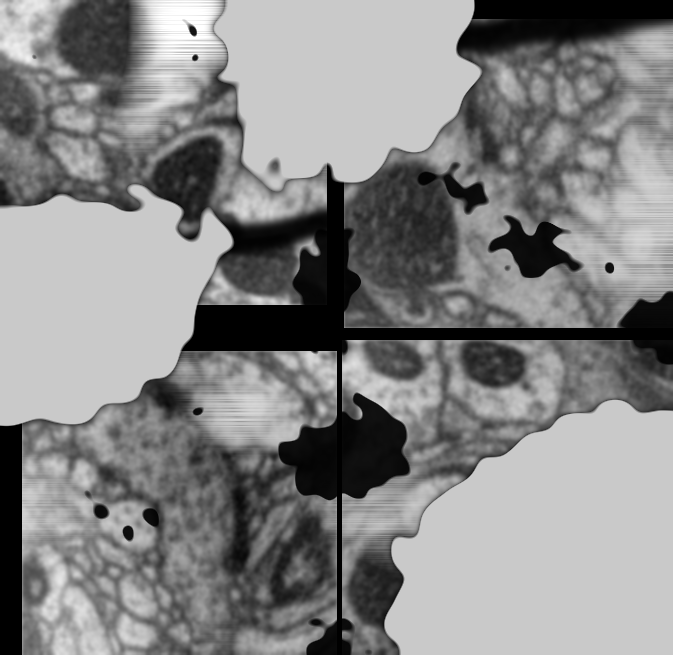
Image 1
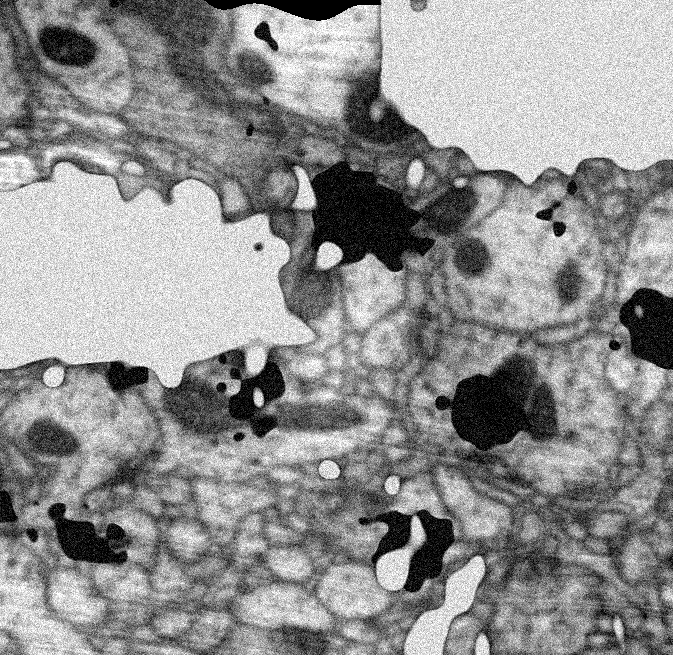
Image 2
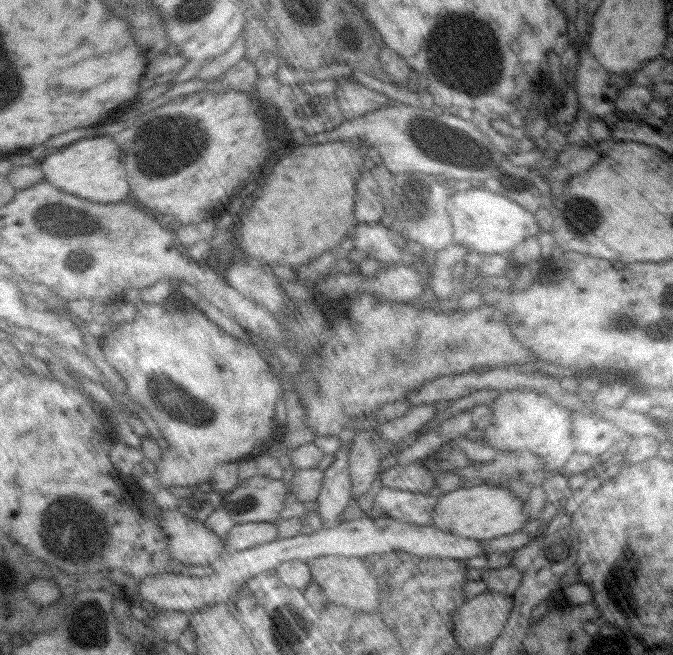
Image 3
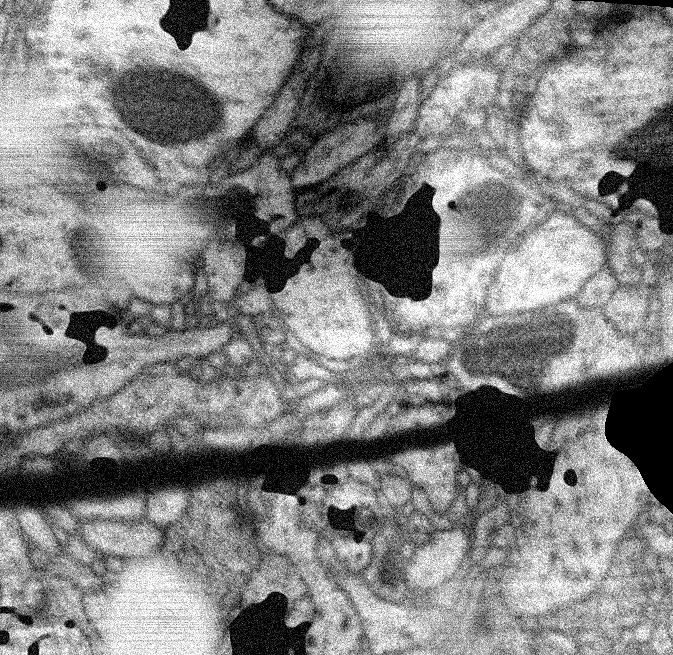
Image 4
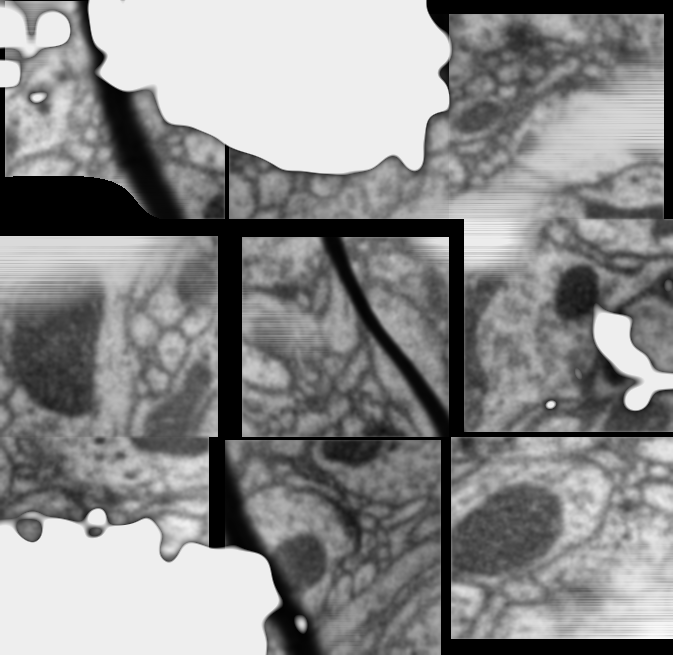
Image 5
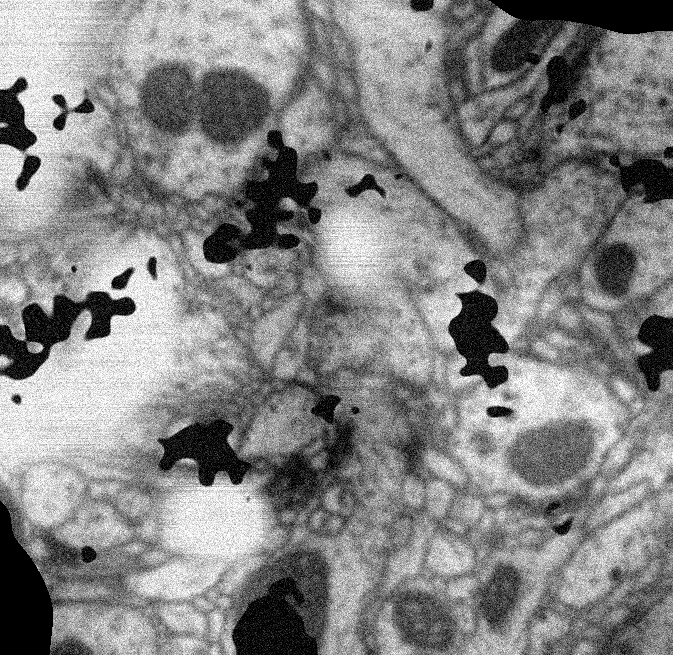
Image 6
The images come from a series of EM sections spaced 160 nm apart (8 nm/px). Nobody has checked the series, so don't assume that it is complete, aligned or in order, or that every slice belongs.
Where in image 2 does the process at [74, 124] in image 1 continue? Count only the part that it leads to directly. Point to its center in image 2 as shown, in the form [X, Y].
[317, 151]

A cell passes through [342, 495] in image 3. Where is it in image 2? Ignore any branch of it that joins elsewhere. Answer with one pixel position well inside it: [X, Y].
[222, 503]

